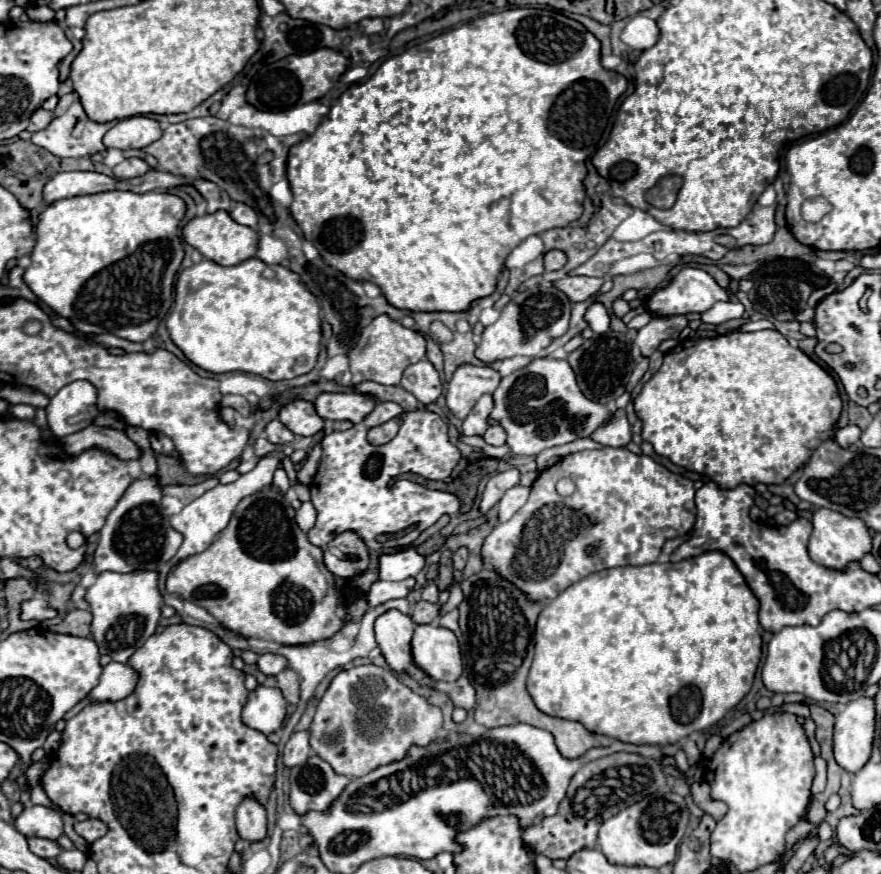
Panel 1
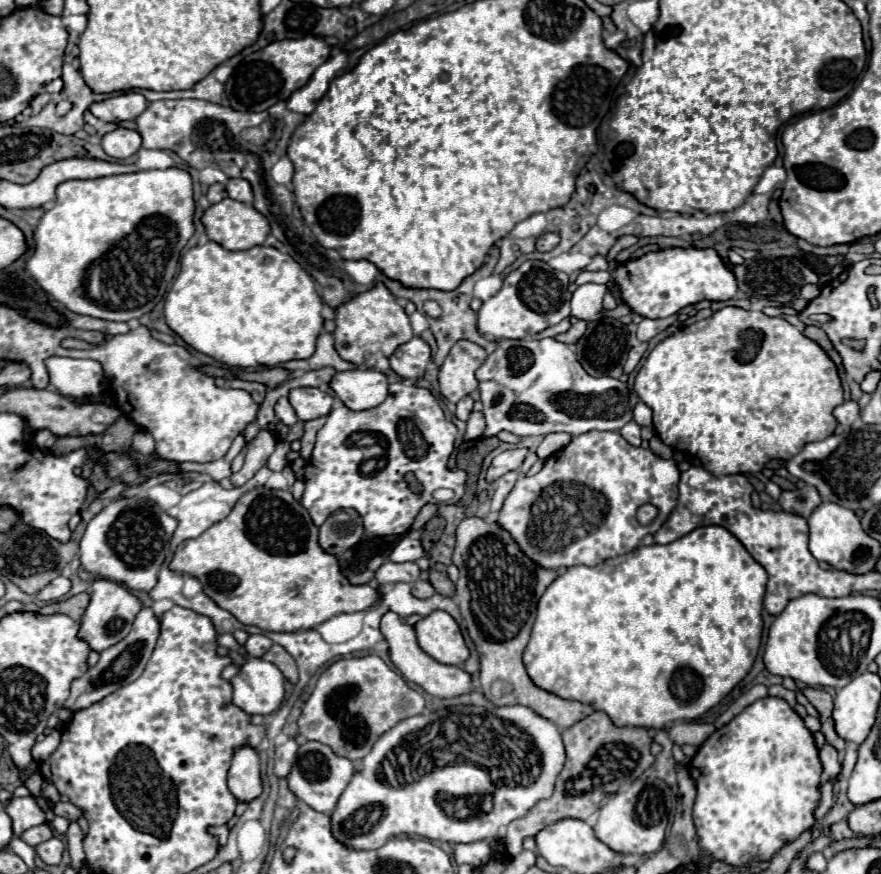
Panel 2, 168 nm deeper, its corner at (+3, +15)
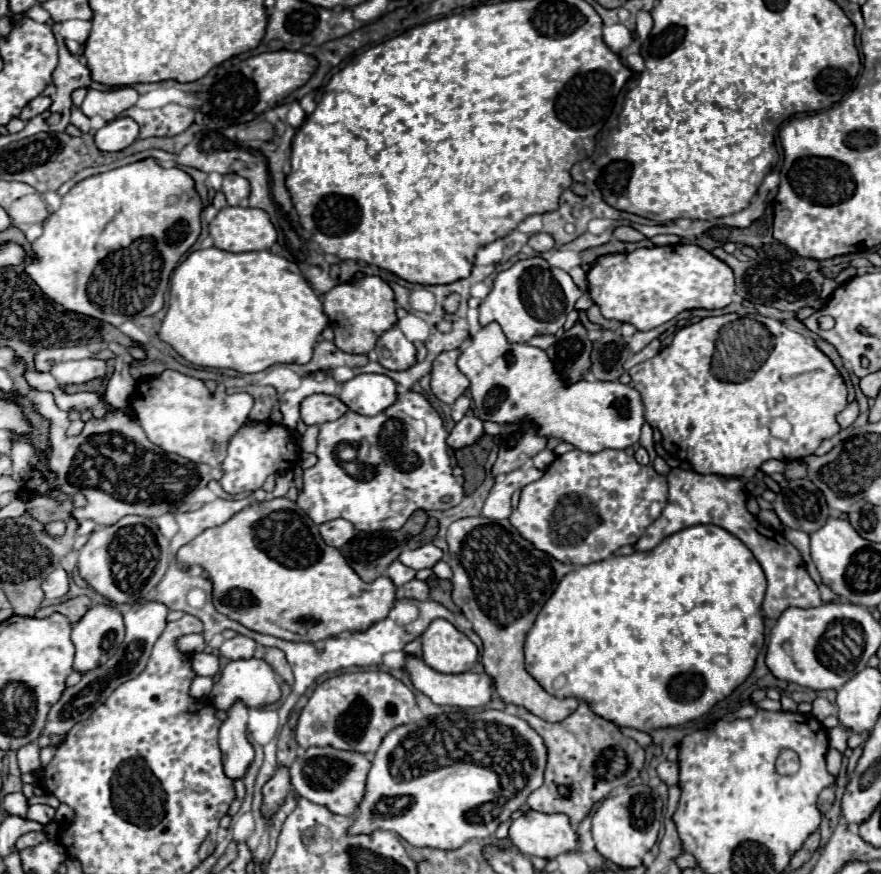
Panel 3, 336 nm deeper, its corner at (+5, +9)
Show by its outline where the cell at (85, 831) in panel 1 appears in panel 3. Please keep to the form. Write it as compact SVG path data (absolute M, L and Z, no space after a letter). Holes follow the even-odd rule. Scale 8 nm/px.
M31 804L27 810L27 818L41 822L41 824L49 824L49 820L55 816L55 810L51 806L45 804Z

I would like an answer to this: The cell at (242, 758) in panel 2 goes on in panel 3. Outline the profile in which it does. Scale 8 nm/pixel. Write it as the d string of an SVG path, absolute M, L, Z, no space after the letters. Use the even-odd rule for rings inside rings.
M233 702L227 710L227 718L219 728L219 748L223 752L223 768L229 778L243 778L247 766L253 760L253 746L245 734L247 728L247 706Z

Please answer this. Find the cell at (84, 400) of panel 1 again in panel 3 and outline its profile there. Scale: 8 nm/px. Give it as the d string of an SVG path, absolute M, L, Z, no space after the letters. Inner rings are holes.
M83 358L71 362L59 362L51 368L51 374L61 386L67 384L83 384L95 378L103 378L107 370L107 362L99 358Z

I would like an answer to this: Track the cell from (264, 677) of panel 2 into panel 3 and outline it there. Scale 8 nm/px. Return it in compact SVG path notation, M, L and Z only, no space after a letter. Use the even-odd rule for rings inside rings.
M247 658L247 660L231 660L223 670L221 670L221 678L219 682L215 682L209 700L217 710L229 710L231 704L235 700L243 700L249 708L261 708L265 704L273 704L277 698L281 696L275 672L271 670L271 666L267 666L267 662L259 660L259 658Z

